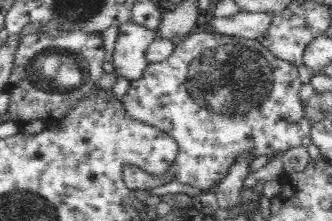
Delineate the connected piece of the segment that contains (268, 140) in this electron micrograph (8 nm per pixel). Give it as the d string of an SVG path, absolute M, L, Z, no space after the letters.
M196 30L179 42L165 61L149 63L139 81L130 83L127 94L121 97L125 110L133 119L169 132L179 147L175 163L163 175L150 175L135 165L125 165L123 180L131 189L151 190L177 181L202 191L215 189L229 166L241 155L280 157L291 148L311 145L310 123L305 118L299 91L302 82L297 67L277 59L255 39L231 37Z

